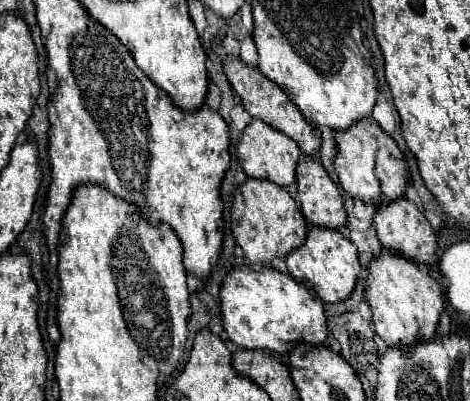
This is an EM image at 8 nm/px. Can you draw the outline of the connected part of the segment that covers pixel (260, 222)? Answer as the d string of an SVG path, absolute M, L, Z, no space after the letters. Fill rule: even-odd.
M247 178L241 186L233 190L231 232L249 262L269 264L277 256L285 258L291 250L299 248L305 242L307 222L297 202L289 196L285 188L263 178Z

